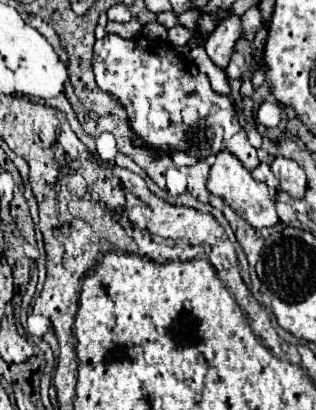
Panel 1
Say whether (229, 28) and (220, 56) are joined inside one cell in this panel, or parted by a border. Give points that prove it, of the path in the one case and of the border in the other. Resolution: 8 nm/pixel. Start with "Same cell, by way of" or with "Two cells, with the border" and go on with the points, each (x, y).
Same cell, by way of (228, 35)

